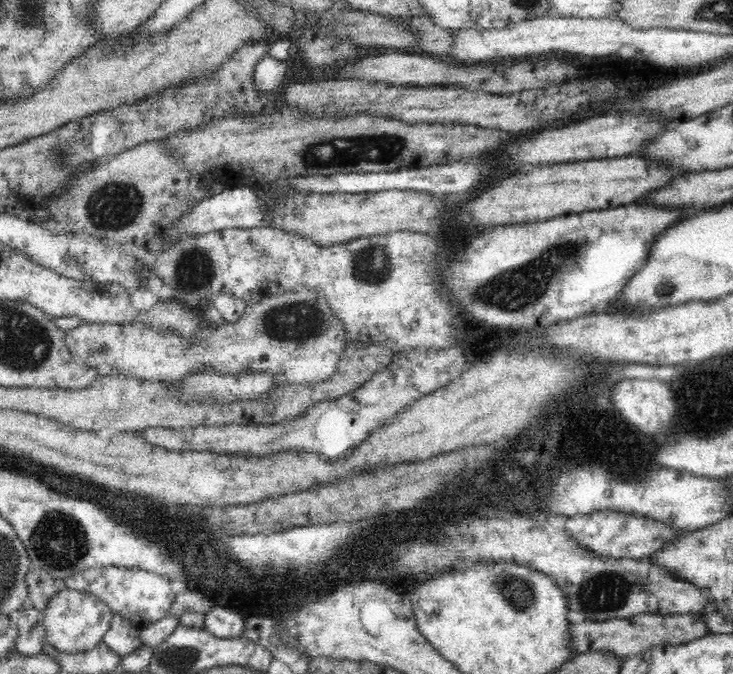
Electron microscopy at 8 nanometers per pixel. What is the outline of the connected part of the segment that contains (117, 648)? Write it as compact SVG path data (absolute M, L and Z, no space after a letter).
M115 614L108 632L104 635L103 643L114 653L125 657L142 647L141 630L142 628L132 625L130 619Z

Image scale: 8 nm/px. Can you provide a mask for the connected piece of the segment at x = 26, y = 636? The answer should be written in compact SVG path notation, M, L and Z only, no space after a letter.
M34 607L21 609L15 619L19 635L15 644L18 653L26 656L38 654L46 643L43 625L44 613Z

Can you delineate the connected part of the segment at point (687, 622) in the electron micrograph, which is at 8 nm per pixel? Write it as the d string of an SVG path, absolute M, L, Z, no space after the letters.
M644 613L628 618L611 618L604 622L585 620L577 624L572 623L569 626L568 634L569 649L575 655L601 650L625 658L633 654L640 654L643 650L659 644L675 645L702 638L702 635L709 634L709 628L705 623L704 615Z

